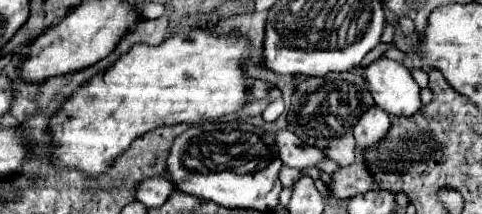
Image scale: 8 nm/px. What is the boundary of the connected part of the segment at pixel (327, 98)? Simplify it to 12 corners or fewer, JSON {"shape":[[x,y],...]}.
{"shape":[[353,71],[305,77],[289,129],[345,167],[375,103]]}

